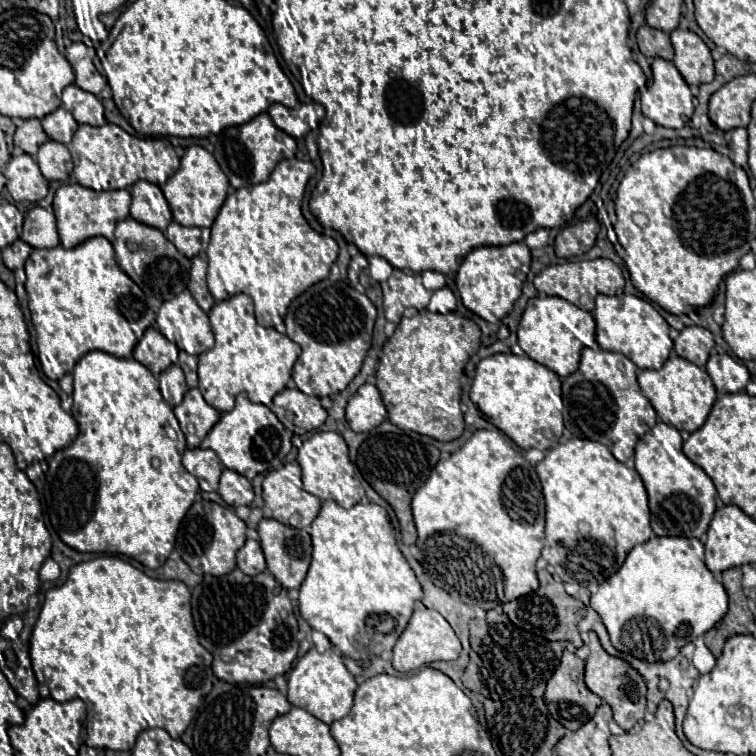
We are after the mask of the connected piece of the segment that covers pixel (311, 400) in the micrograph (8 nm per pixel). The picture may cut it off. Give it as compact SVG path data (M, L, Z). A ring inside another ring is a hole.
M284 388L278 392L274 396L272 412L288 430L300 436L318 430L328 416L318 396L308 396L296 388Z

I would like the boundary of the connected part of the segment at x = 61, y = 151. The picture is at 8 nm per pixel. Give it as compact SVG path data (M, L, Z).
M48 140L44 142L44 146L40 146L40 152L36 156L38 166L44 174L46 180L60 180L66 182L72 174L72 158L70 152L64 144L56 142L56 140Z

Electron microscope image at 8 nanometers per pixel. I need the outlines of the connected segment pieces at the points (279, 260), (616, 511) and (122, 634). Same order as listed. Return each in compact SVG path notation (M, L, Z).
M298 158L282 160L270 174L270 180L232 190L220 208L214 224L212 238L208 244L208 288L216 300L226 300L238 292L248 294L256 302L256 320L260 326L276 328L286 332L282 320L290 302L300 296L304 290L324 280L330 274L330 266L338 258L338 244L330 236L318 234L302 216L302 198L306 184L316 168L312 162Z
M570 438L552 446L544 460L536 464L546 500L546 544L542 558L554 568L562 582L578 582L580 586L594 586L610 578L626 560L628 552L652 536L648 495L636 470L618 462L612 452L588 438Z
M100 556L88 562L80 562L70 568L68 578L64 584L54 586L44 596L44 606L40 610L40 616L36 620L36 626L32 630L30 638L30 658L34 676L40 684L46 684L50 688L50 696L56 702L66 702L72 698L80 698L90 714L88 728L86 728L86 744L92 748L104 748L104 750L130 750L136 744L136 736L146 728L162 728L172 738L180 738L180 734L188 728L192 718L198 712L198 706L202 704L204 696L212 690L212 654L198 642L196 628L192 624L190 614L190 590L180 580L154 580L148 578L144 572L134 568L130 562L118 558L118 556Z

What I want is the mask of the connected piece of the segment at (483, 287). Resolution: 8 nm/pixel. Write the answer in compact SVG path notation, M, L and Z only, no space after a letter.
M512 242L506 246L480 246L470 250L456 274L456 290L462 304L480 318L504 318L518 296L530 270L530 248L524 242Z

